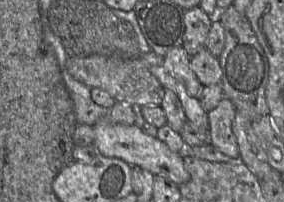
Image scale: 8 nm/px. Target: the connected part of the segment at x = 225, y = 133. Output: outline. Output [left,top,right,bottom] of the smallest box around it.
[208,97,240,161]

